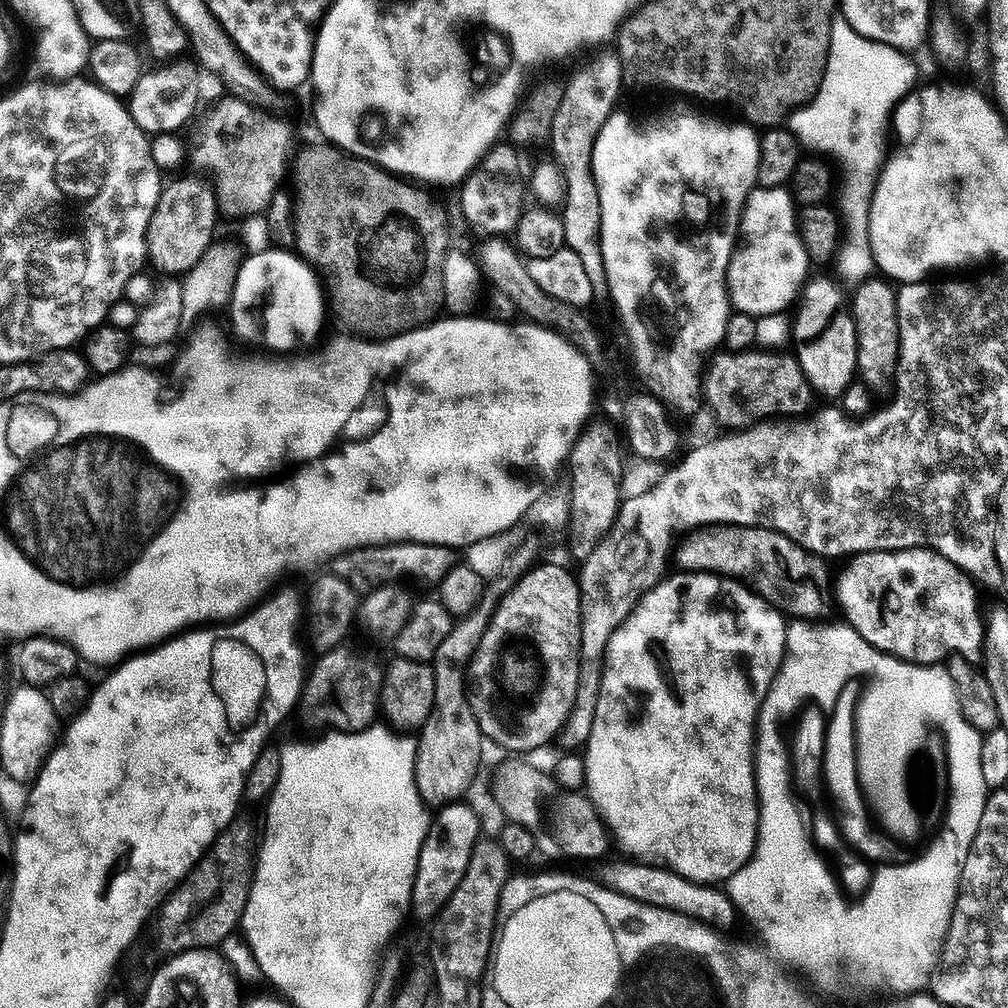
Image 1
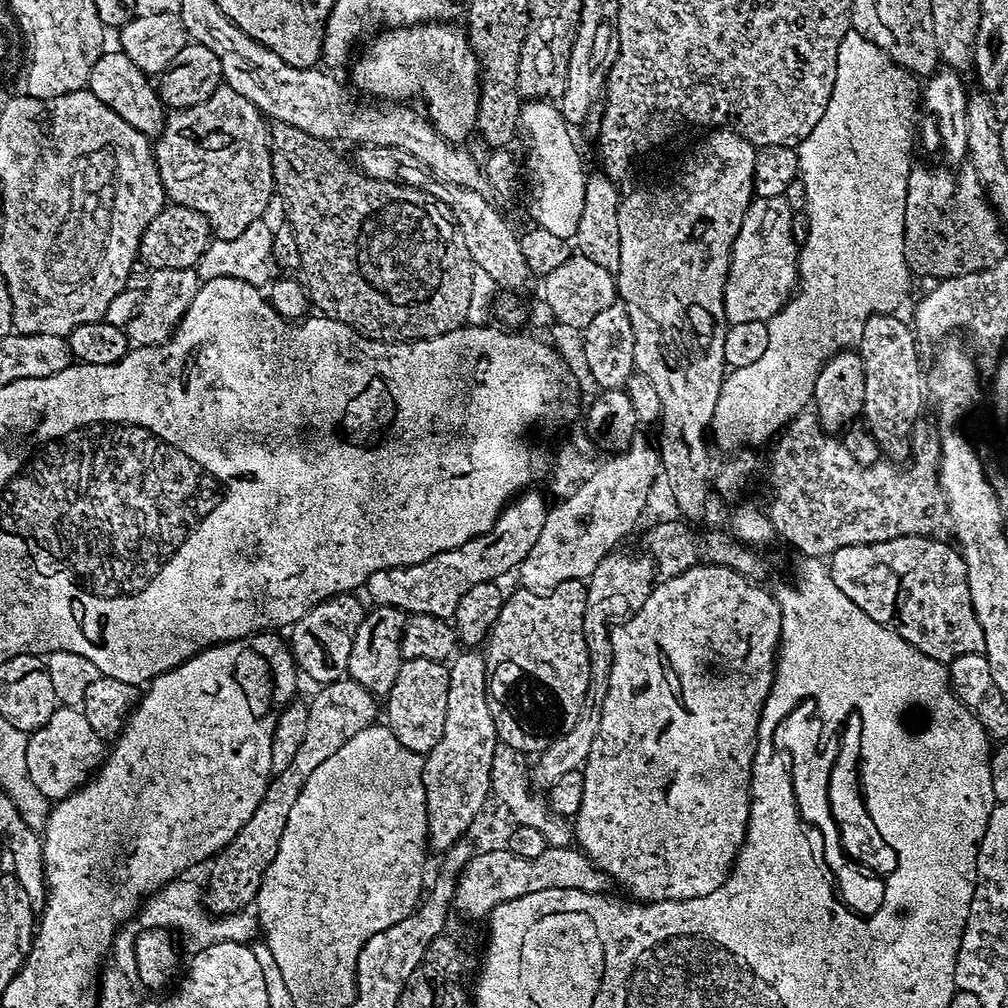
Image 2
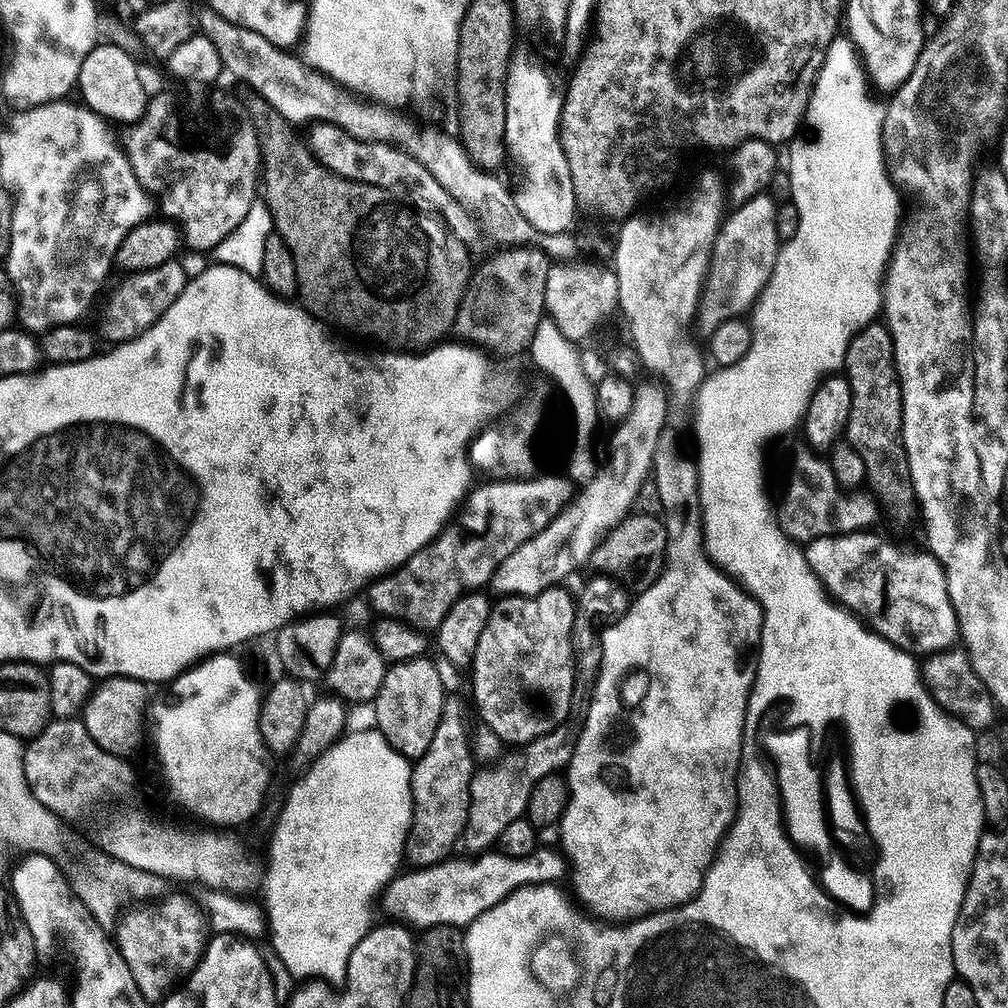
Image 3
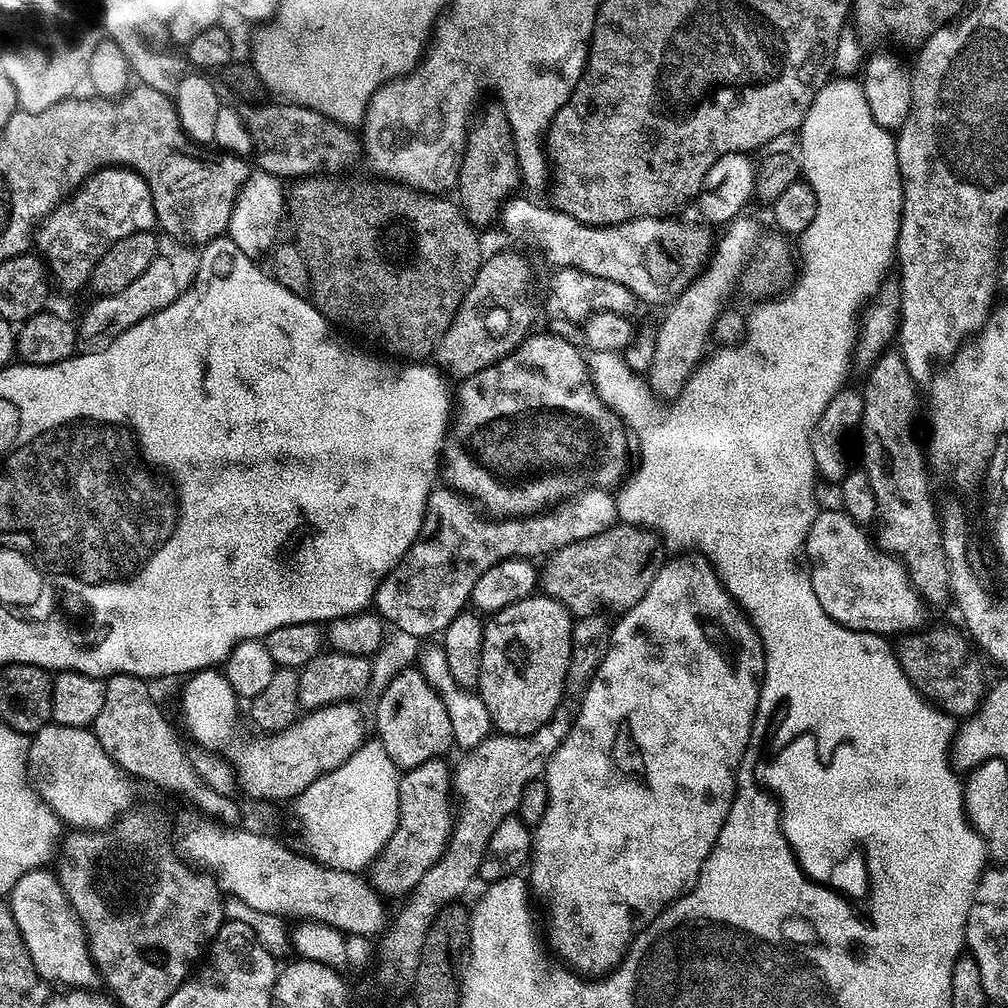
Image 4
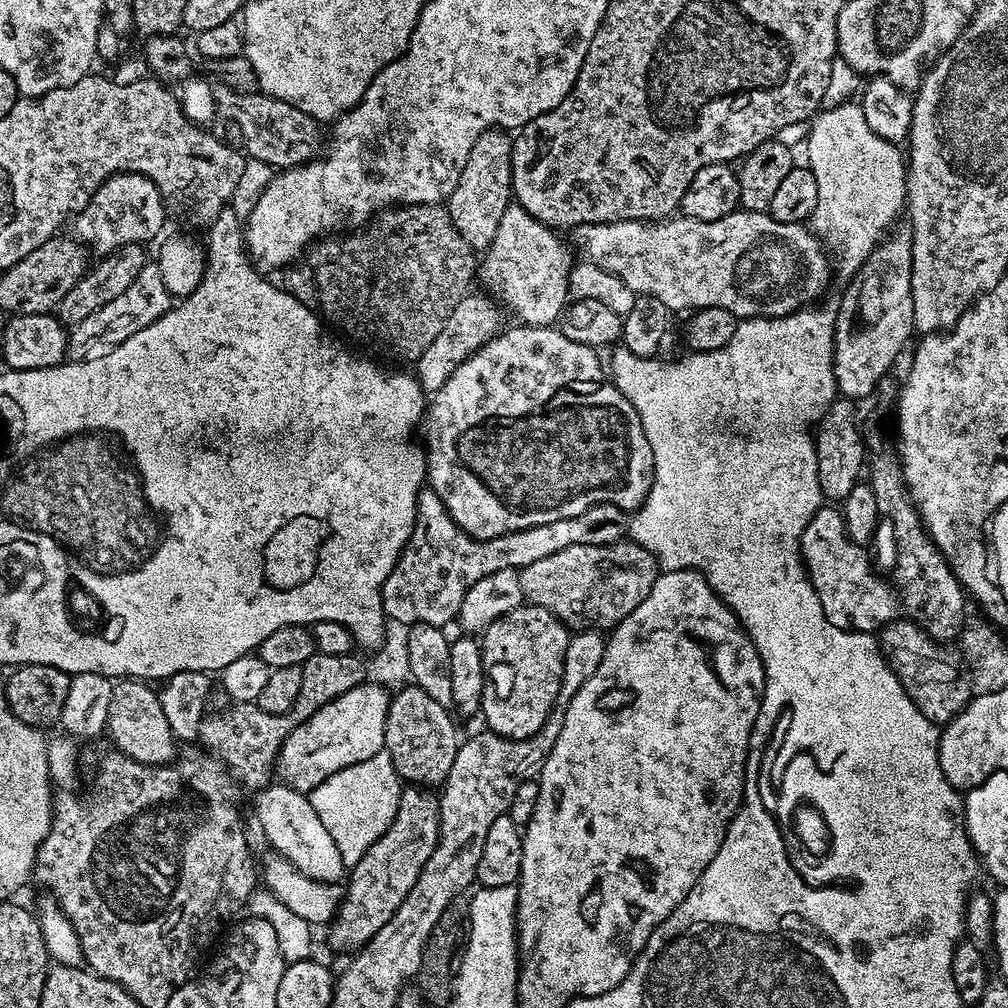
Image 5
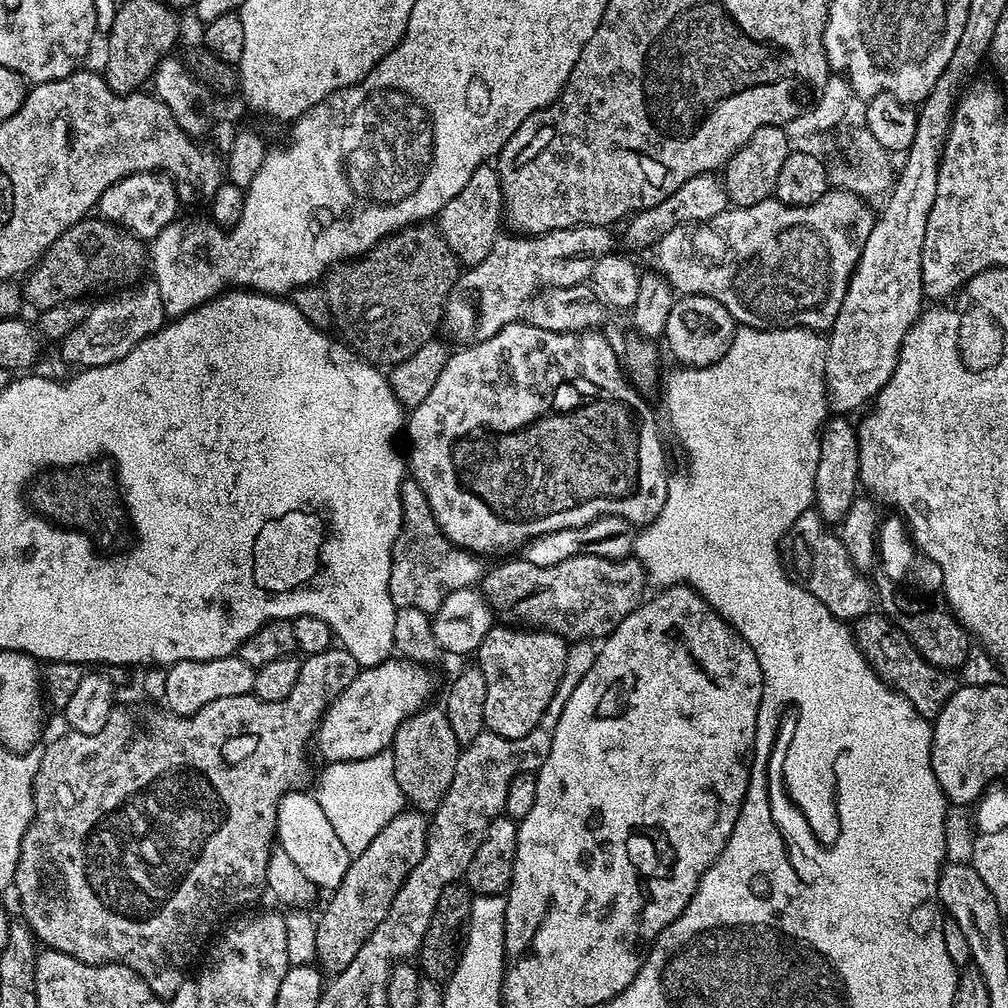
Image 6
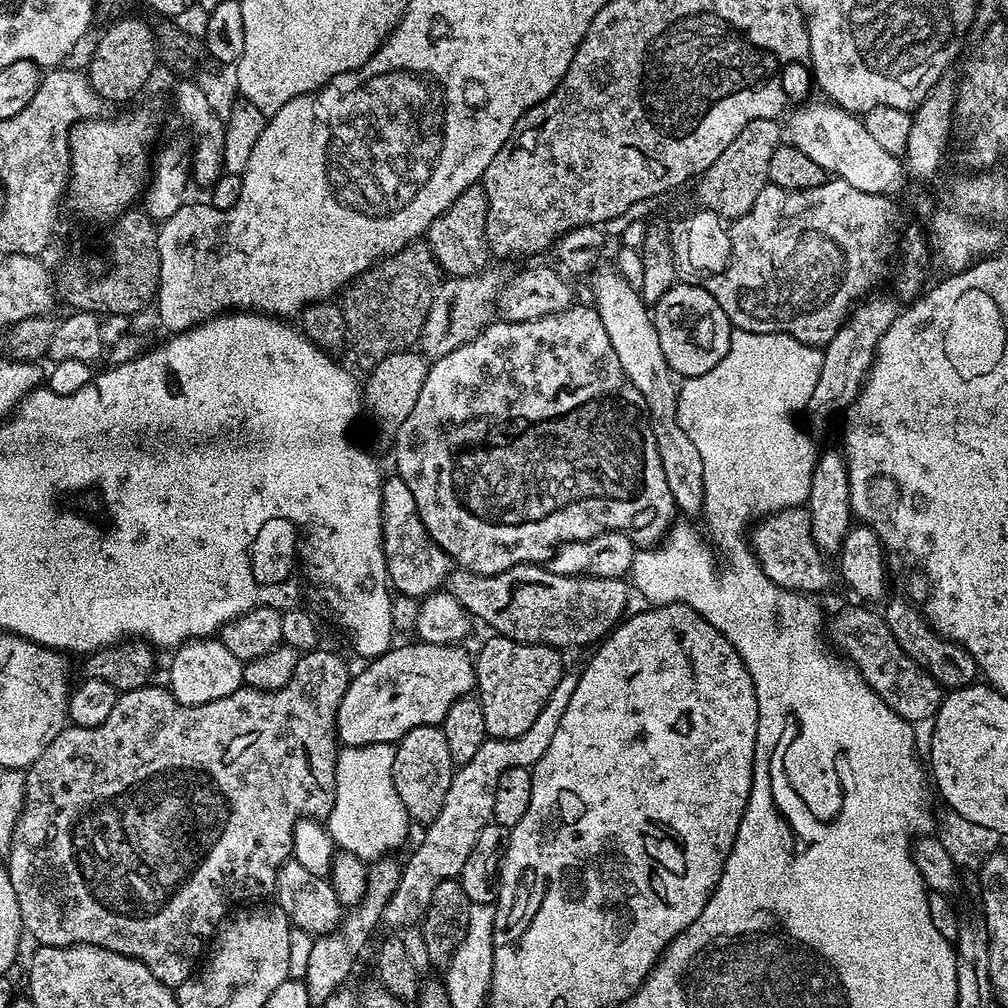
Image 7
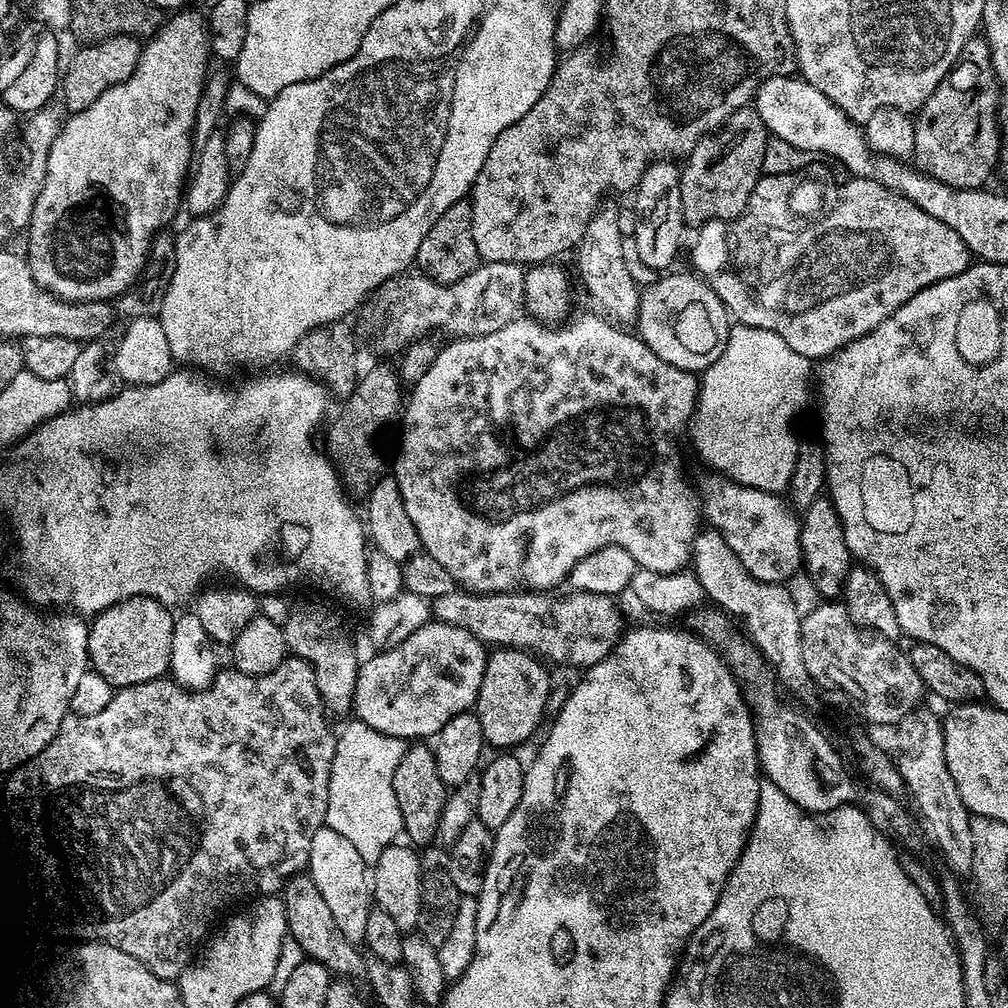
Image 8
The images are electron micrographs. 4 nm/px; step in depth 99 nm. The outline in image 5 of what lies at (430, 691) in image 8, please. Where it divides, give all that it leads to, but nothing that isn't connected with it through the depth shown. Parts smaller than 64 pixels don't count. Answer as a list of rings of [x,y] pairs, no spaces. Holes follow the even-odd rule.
[[[365,682],[322,706],[322,710],[294,729],[280,748],[274,769],[279,783],[294,791],[311,794],[338,770],[366,762],[366,758],[374,758],[374,754],[383,752],[389,699],[387,687]]]

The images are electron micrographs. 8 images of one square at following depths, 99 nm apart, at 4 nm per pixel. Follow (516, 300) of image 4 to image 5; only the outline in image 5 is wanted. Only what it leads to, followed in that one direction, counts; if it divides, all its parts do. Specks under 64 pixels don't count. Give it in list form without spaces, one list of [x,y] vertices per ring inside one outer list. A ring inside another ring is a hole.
[[[483,295],[464,296],[462,302],[458,302],[458,306],[454,306],[454,314],[450,314],[442,334],[438,334],[438,338],[434,338],[434,342],[430,342],[430,350],[426,350],[426,354],[422,354],[422,358],[415,360],[414,376],[425,393],[435,394],[444,385],[446,378],[450,378],[450,374],[454,374],[459,364],[466,362],[468,356],[473,356],[493,339],[493,333],[497,331],[496,323],[500,320],[501,309],[494,303],[491,295]]]

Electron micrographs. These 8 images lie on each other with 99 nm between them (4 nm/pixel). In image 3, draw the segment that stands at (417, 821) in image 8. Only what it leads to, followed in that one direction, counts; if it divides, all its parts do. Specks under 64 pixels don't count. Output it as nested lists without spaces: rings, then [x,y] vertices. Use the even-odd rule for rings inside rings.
[[[427,658],[403,660],[393,663],[385,671],[382,686],[378,690],[374,707],[376,707],[375,727],[384,735],[386,742],[398,754],[408,757],[415,762],[434,742],[434,734],[440,725],[446,693],[444,680],[440,672]]]

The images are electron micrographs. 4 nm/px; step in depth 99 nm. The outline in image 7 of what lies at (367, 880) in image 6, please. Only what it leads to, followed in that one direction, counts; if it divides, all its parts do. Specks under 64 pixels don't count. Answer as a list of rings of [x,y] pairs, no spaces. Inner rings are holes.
[[[385,854],[369,863],[367,865],[368,881],[365,884],[365,894],[361,900],[354,905],[351,905],[343,913],[343,919],[339,923],[339,927],[335,931],[326,933],[324,935],[317,935],[313,939],[310,946],[310,958],[306,961],[306,974],[303,982],[308,991],[308,1002],[312,1006],[323,1006],[328,999],[336,992],[341,991],[345,987],[344,984],[348,980],[348,975],[352,972],[352,967],[356,964],[356,955],[363,950],[368,944],[368,939],[372,936],[372,931],[376,928],[376,923],[379,925],[384,919],[384,911],[390,902],[390,898],[394,894],[394,890],[400,881],[400,869],[402,867],[401,861],[395,860],[395,855]]]

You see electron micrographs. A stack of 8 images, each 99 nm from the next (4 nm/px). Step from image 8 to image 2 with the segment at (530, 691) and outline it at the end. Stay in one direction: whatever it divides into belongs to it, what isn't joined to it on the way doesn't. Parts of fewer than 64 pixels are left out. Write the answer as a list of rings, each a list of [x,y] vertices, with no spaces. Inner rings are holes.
[[[581,581],[562,582],[547,592],[516,590],[500,607],[496,623],[487,640],[512,640],[508,644],[508,660],[516,660],[520,668],[536,672],[540,680],[548,680],[560,696],[560,704],[568,708],[568,717],[579,717],[580,703],[588,692],[588,646],[584,642],[586,629],[586,588]]]

